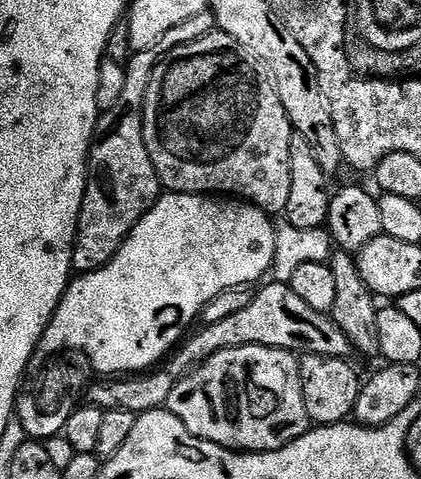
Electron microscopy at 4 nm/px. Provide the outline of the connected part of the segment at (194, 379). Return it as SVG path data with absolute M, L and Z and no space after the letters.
M238 347L225 349L197 370L186 375L169 393L166 410L171 411L193 433L193 437L225 447L228 451L258 453L276 451L301 437L309 429L299 359L292 352L276 347Z

